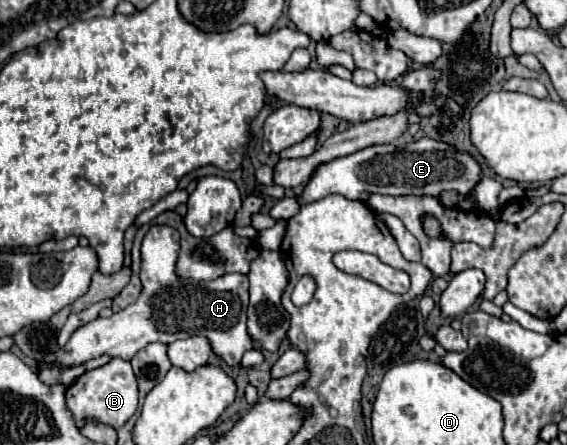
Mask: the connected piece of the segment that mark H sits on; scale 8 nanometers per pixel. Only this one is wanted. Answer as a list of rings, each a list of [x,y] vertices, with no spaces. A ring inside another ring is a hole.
[[[152,225],[142,239],[142,263],[140,279],[142,293],[136,303],[114,313],[108,319],[94,319],[88,325],[76,329],[66,347],[48,355],[44,363],[58,361],[62,367],[82,365],[94,357],[110,355],[130,361],[148,343],[174,343],[180,337],[204,335],[212,343],[212,351],[234,367],[242,355],[254,347],[246,331],[246,307],[248,307],[248,277],[230,273],[214,281],[184,283],[176,277],[176,253],[180,247],[180,235],[168,225]],[[162,315],[164,319],[162,319]]]

